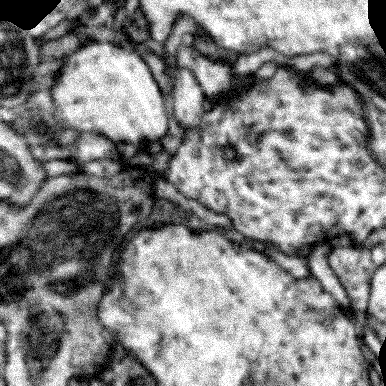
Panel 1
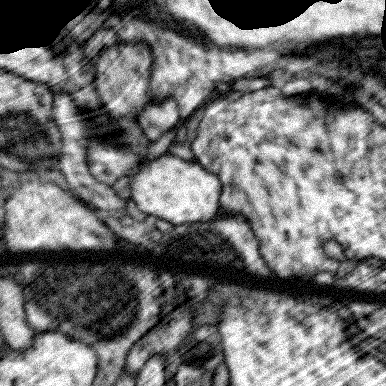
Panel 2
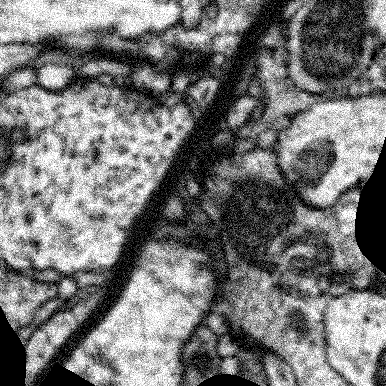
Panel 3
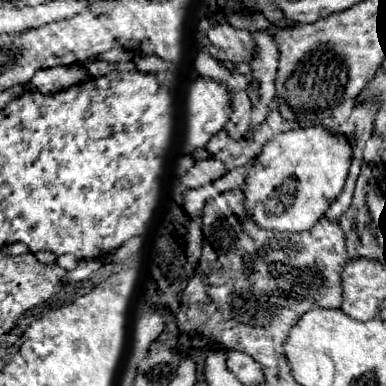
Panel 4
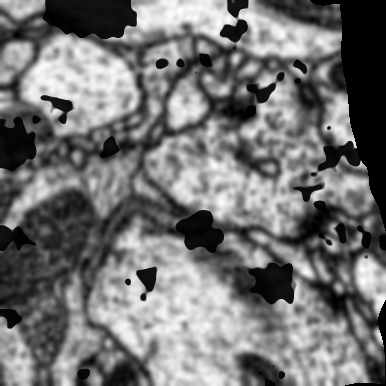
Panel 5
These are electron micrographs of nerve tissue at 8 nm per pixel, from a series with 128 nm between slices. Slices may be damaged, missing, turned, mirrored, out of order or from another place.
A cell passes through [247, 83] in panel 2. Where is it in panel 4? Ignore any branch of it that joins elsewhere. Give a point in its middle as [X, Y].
[150, 63]

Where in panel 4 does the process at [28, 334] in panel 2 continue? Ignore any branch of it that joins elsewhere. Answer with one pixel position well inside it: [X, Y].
[366, 282]

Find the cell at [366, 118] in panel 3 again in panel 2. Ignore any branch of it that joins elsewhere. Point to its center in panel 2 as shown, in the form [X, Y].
[52, 238]

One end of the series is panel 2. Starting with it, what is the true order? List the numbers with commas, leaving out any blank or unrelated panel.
2, 4, 3, 1, 5

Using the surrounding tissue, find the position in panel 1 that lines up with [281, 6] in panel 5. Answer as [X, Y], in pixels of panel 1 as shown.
[278, 11]

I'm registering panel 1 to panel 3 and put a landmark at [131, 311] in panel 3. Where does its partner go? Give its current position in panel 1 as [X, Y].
[215, 318]

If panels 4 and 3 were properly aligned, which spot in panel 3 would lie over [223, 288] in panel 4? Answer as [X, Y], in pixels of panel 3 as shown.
[247, 277]

